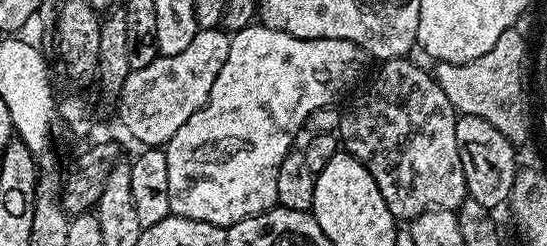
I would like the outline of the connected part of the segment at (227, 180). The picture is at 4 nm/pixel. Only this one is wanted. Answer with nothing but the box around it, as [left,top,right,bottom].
[163,22,363,228]

